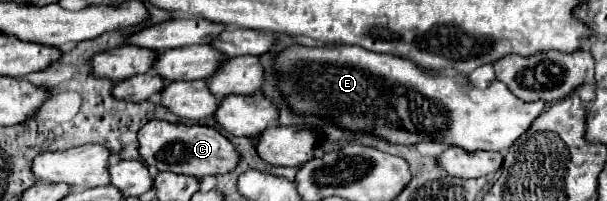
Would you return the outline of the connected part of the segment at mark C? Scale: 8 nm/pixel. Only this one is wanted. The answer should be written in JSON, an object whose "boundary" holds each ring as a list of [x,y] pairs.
{"boundary":[[[151,119],[139,131],[139,155],[157,171],[171,171],[191,177],[205,177],[205,175],[223,175],[225,171],[235,169],[237,165],[237,151],[229,139],[225,139],[215,127],[199,125],[199,123],[169,123]]]}

